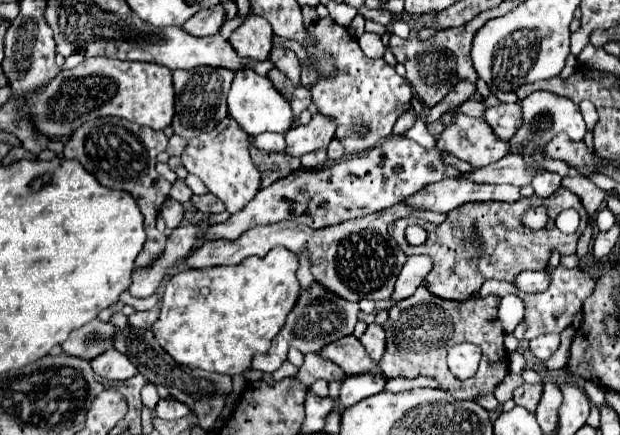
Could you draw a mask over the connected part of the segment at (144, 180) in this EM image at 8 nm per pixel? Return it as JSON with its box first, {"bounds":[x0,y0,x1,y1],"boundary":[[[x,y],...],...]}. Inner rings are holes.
{"bounds":[63,117,171,267],"boundary":[[[101,117],[81,125],[81,129],[77,129],[71,135],[71,139],[65,143],[65,149],[63,149],[65,159],[77,159],[103,187],[123,189],[137,201],[145,217],[143,225],[145,225],[147,241],[135,261],[135,267],[145,267],[151,261],[155,261],[165,245],[165,235],[157,231],[155,217],[159,215],[163,201],[169,197],[171,183],[165,179],[159,179],[159,173],[155,171],[155,163],[157,163],[155,157],[157,153],[167,149],[167,141],[169,139],[163,131],[153,131],[149,127],[135,125],[121,117]]]}

